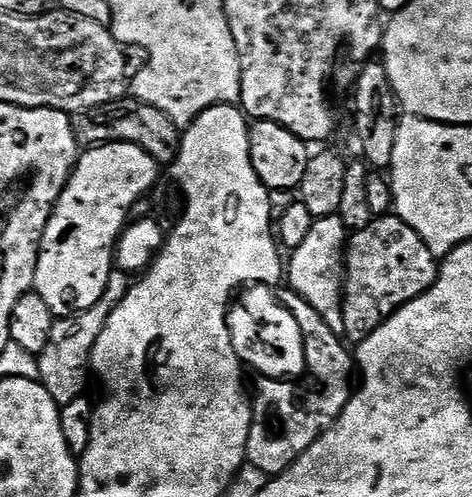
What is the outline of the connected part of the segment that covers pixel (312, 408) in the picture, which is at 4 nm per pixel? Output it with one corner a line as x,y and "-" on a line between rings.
290,286
280,287
277,297
285,298
285,302
303,320
300,328
306,372
296,380
260,379
259,393
256,396
254,393
246,463
257,466
257,470
265,470
269,478
280,476
297,457
309,450
309,446
313,446
313,442
345,410
353,391
353,356
347,353
348,345
341,339
340,333
329,331
327,327
319,328
319,334
313,342
315,346
311,346
313,306
309,306
309,302
300,298

